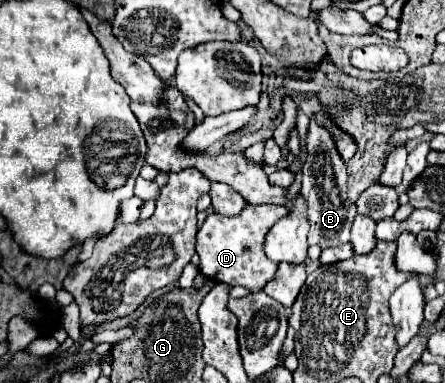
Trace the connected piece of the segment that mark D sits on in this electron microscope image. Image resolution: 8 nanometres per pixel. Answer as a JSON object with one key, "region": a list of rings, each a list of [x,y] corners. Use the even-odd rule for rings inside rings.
{"region":[[[245,206],[237,218],[225,218],[221,214],[209,214],[197,232],[197,254],[199,254],[199,272],[215,282],[225,282],[229,286],[243,286],[249,292],[259,292],[277,272],[277,262],[269,260],[263,244],[267,232],[281,218],[289,216],[285,206]]]}

